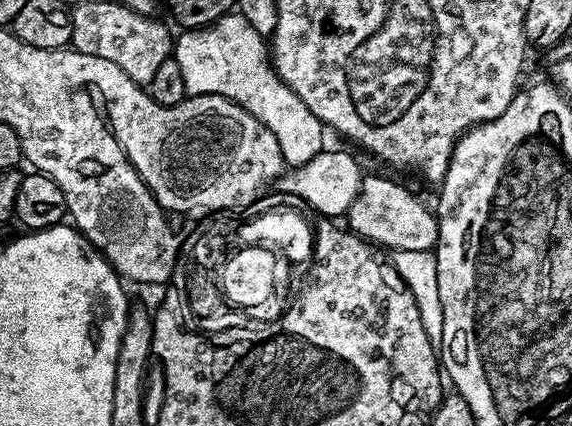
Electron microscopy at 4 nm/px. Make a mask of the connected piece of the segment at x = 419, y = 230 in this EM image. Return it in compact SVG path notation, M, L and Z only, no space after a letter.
M365 176L358 199L348 208L347 228L366 241L388 251L432 251L440 240L440 223L428 209L407 189L388 177Z

